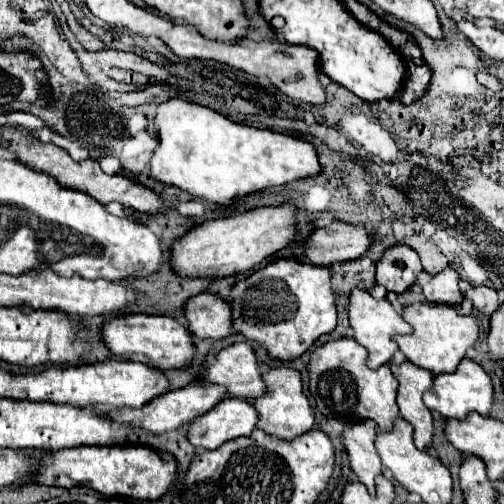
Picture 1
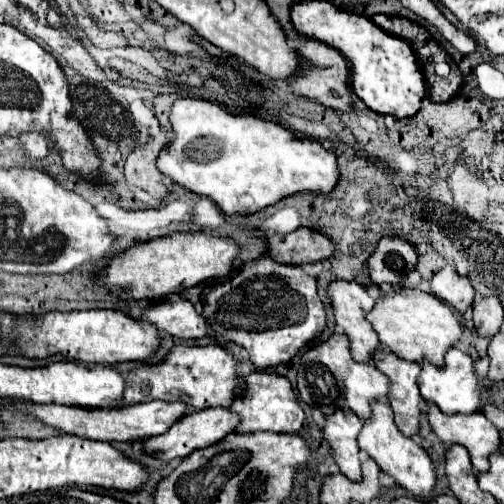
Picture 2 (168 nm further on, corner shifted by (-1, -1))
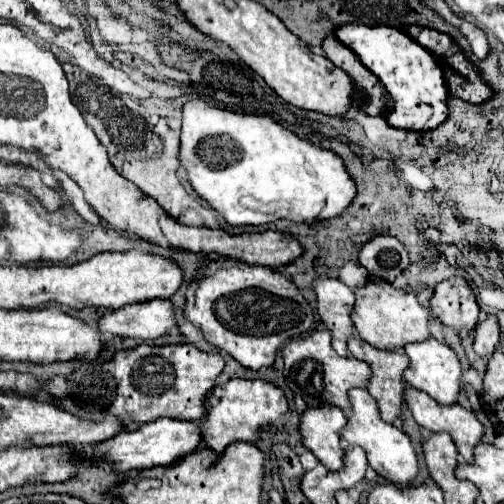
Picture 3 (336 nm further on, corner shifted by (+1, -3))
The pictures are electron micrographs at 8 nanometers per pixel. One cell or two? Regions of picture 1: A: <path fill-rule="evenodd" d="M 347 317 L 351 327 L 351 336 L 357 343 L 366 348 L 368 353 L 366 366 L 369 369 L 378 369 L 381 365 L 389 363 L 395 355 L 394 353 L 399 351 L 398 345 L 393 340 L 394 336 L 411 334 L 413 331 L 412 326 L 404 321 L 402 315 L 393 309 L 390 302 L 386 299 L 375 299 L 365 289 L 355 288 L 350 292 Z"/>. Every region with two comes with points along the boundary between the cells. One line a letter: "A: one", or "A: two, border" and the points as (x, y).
A: one

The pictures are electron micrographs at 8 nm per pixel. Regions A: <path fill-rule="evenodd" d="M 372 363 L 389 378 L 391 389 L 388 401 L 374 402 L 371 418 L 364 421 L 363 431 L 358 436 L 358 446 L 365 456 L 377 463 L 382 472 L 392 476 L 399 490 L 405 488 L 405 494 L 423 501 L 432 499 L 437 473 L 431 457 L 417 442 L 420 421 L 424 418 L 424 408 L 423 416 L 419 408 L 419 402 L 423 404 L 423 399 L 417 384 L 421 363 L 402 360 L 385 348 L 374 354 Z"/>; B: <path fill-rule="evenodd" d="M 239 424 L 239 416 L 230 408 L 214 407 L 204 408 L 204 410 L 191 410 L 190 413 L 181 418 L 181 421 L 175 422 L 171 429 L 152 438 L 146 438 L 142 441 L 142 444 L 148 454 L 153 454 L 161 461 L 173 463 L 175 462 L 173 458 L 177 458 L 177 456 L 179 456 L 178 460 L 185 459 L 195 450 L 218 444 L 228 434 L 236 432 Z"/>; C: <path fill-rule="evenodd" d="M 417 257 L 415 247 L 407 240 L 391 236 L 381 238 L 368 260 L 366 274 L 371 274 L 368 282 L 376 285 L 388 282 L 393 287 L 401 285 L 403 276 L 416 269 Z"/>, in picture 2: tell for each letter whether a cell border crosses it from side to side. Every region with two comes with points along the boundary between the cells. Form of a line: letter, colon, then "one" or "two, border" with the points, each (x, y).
A: two, border (388, 401), (398, 429), (405, 435), (416, 438)
B: one
C: one

